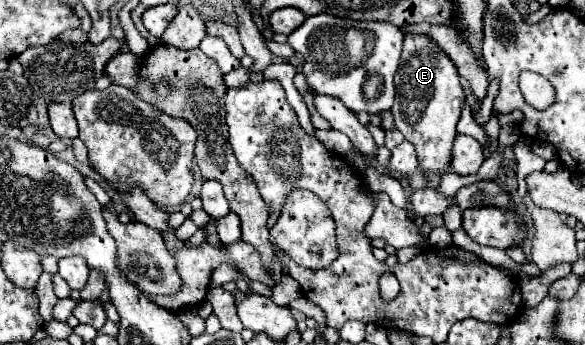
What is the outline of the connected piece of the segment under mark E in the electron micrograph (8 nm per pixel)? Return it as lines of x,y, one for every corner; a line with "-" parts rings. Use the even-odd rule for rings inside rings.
406,36
400,68
394,74
396,100
392,106
396,130
414,144
422,174
440,174
452,160
456,124
464,106
464,90
450,58
426,36

